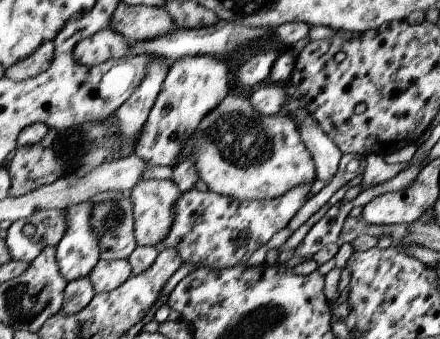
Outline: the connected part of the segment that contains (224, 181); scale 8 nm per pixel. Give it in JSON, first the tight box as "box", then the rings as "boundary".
{"box":[182,92,316,202],"boundary":[[[230,92],[188,139],[182,158],[193,158],[209,191],[239,202],[275,200],[291,188],[316,182],[316,168],[291,116],[259,114],[249,98]]]}

